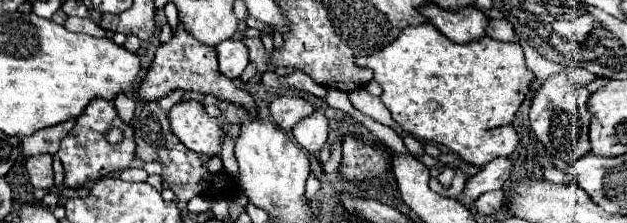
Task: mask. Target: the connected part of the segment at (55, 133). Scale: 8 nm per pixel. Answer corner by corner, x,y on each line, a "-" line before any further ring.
70,120
58,126
50,126
46,130
38,130
26,138
22,138
24,156
40,156
40,154
56,154
60,146
60,136
70,130

